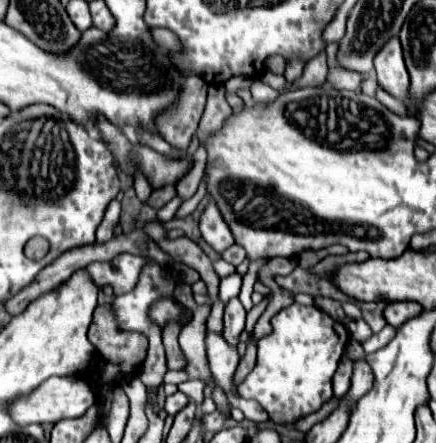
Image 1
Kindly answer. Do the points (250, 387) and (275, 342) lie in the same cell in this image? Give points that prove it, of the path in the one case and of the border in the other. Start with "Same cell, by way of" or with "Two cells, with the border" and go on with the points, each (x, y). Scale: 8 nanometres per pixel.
Same cell, by way of (267, 383)

